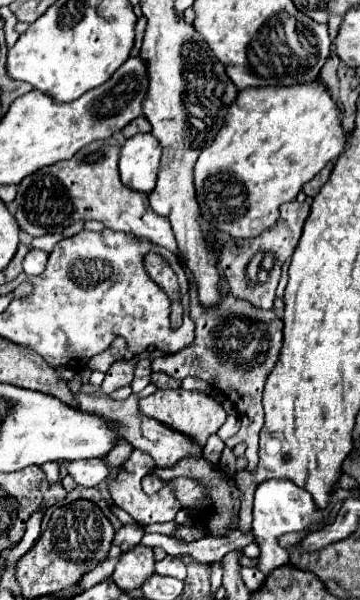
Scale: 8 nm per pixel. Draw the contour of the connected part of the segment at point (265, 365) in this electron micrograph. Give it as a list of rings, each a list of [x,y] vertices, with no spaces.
[[[221,279],[221,305],[211,311],[203,309],[197,301],[197,291],[191,281],[191,319],[195,323],[195,341],[183,351],[157,357],[151,363],[151,371],[161,371],[173,379],[199,377],[207,381],[211,387],[223,391],[223,395],[235,403],[241,415],[241,429],[237,433],[239,441],[247,443],[247,465],[253,469],[257,465],[257,449],[259,449],[259,431],[263,427],[263,405],[261,393],[267,375],[275,367],[279,359],[279,351],[283,345],[283,321],[277,319],[275,311],[261,311],[247,301],[239,301],[229,293],[223,293],[225,279]]]

